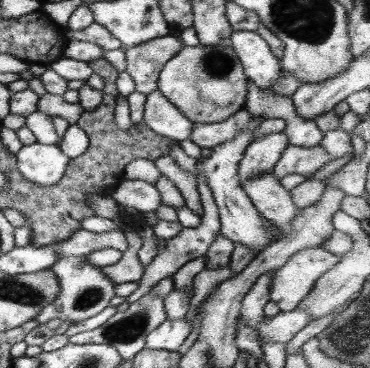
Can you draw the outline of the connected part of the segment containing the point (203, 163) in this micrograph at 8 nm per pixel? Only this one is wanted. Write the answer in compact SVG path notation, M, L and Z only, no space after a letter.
M252 116L252 122L248 123L248 128L240 132L236 140L224 142L214 148L209 157L200 157L196 163L196 171L200 171L206 177L206 183L210 187L210 194L219 209L219 218L221 221L221 230L219 235L230 239L233 243L240 243L244 247L252 250L262 251L270 244L268 232L265 228L265 221L260 212L254 207L248 194L244 192L243 187L238 180L238 165L244 157L246 147L254 140L254 131L258 129L260 122L266 118L262 116Z

